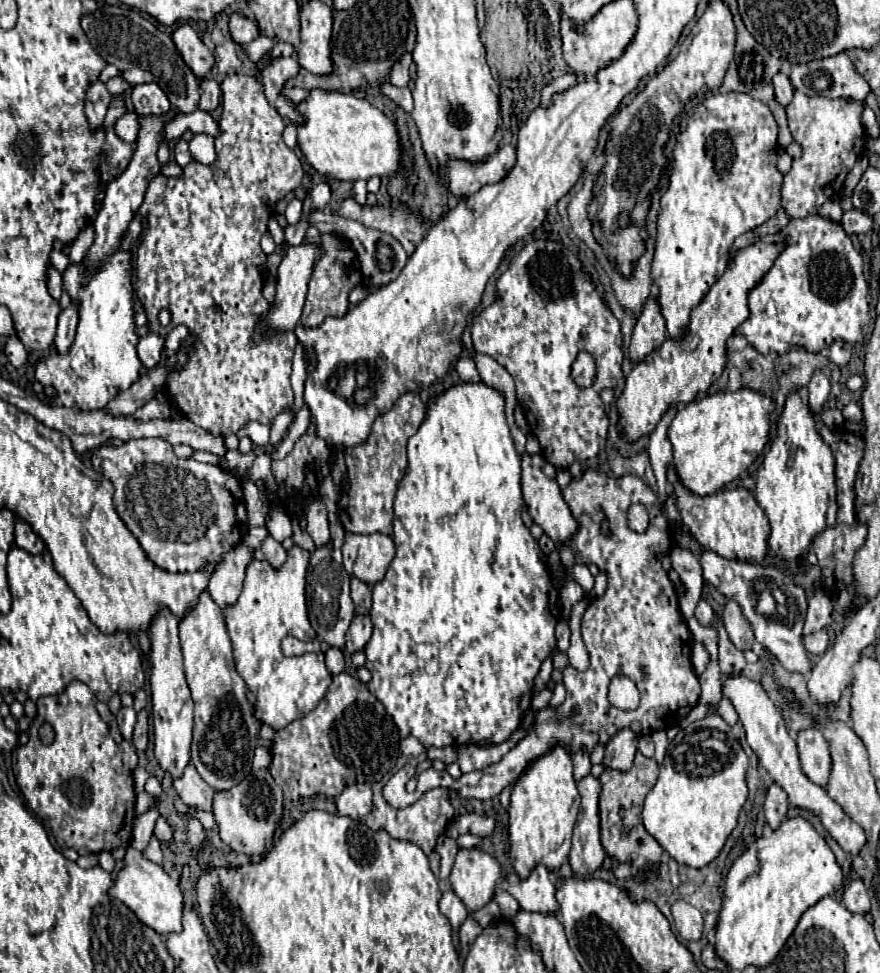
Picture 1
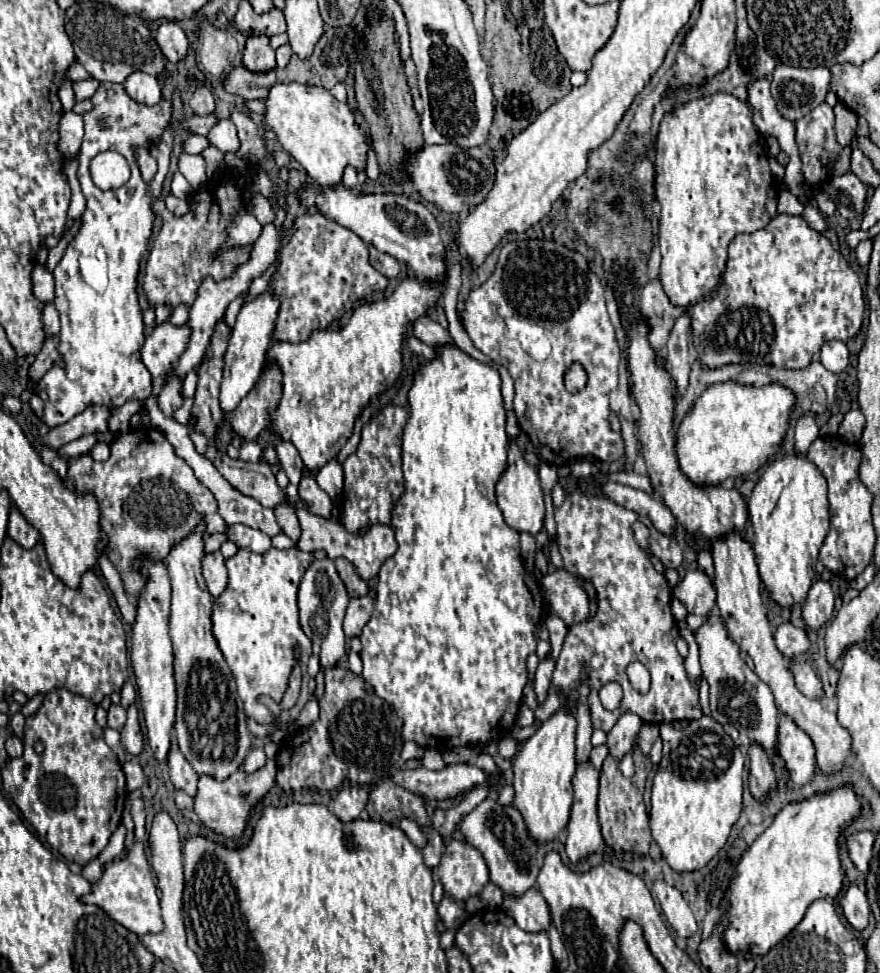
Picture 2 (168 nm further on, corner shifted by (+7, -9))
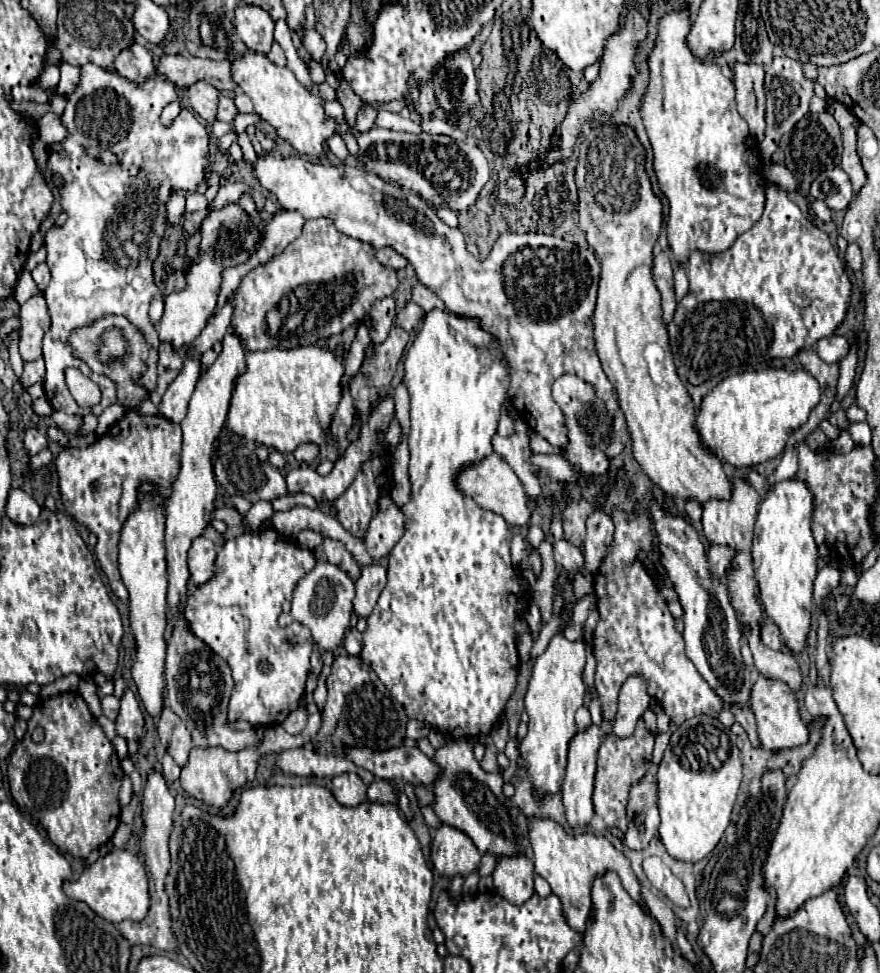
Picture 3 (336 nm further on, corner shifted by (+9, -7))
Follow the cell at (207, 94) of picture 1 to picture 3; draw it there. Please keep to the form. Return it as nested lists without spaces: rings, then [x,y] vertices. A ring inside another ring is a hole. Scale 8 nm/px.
[[[198,81],[188,89],[188,97],[190,97],[190,105],[194,107],[194,111],[206,123],[216,121],[216,109],[218,109],[218,97],[220,97],[220,91],[216,87],[212,87],[206,81]]]

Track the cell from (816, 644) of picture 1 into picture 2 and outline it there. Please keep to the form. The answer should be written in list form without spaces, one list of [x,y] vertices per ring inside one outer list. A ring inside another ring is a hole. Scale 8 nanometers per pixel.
[[[792,623],[778,625],[778,629],[774,633],[774,641],[776,641],[776,647],[782,651],[782,655],[786,655],[786,657],[802,655],[812,647],[808,633],[800,627],[794,627]]]

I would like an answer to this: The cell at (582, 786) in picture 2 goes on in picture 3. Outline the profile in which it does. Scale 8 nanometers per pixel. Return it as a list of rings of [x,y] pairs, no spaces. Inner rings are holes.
[[[590,723],[588,729],[578,731],[576,737],[572,737],[570,747],[568,747],[568,765],[566,765],[564,785],[562,785],[562,797],[564,797],[566,819],[574,829],[580,825],[588,825],[594,815],[592,789],[594,789],[594,773],[596,773],[596,755],[598,755],[598,747],[600,747],[602,739],[604,739],[602,729],[594,723]]]

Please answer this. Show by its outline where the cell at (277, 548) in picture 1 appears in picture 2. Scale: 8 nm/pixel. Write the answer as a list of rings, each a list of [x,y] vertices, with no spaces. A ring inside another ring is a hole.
[[[228,525],[228,539],[234,541],[240,549],[248,549],[254,551],[258,555],[264,555],[266,551],[270,551],[270,537],[258,529],[246,527],[246,525]]]

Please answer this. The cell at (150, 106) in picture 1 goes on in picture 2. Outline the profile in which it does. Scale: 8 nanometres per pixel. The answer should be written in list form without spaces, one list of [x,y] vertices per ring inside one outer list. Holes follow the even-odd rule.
[[[140,71],[132,73],[126,79],[124,89],[136,103],[142,103],[148,107],[158,105],[162,101],[162,89],[160,89],[160,83],[156,81],[156,77],[140,73]]]

